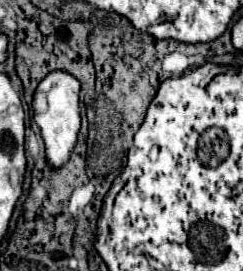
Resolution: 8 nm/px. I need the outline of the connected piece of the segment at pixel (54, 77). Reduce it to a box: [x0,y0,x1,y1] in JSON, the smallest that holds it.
[33,70,81,170]

